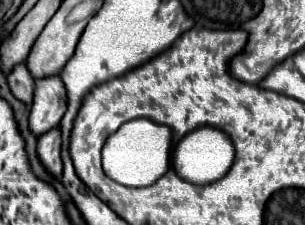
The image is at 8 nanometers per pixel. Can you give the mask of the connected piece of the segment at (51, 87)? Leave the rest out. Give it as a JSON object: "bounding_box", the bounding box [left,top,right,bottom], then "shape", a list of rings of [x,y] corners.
{"bounding_box":[28,77,66,137],"shape":[[[46,77],[36,81],[34,103],[30,107],[28,125],[36,137],[54,129],[66,113],[66,89],[60,77]]]}

